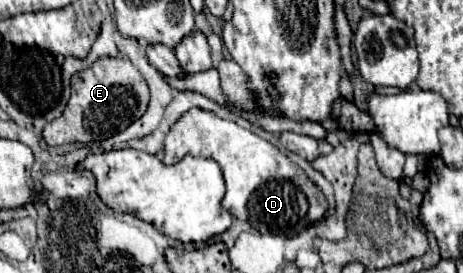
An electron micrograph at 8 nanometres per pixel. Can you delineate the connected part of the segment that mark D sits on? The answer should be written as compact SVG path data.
M192 108L186 112L170 128L164 146L166 164L176 164L188 154L218 162L226 180L226 196L222 206L238 220L250 222L250 226L262 234L292 238L326 216L326 196L296 164L290 162L283 146L278 148L236 122L218 118L214 112L202 108Z

